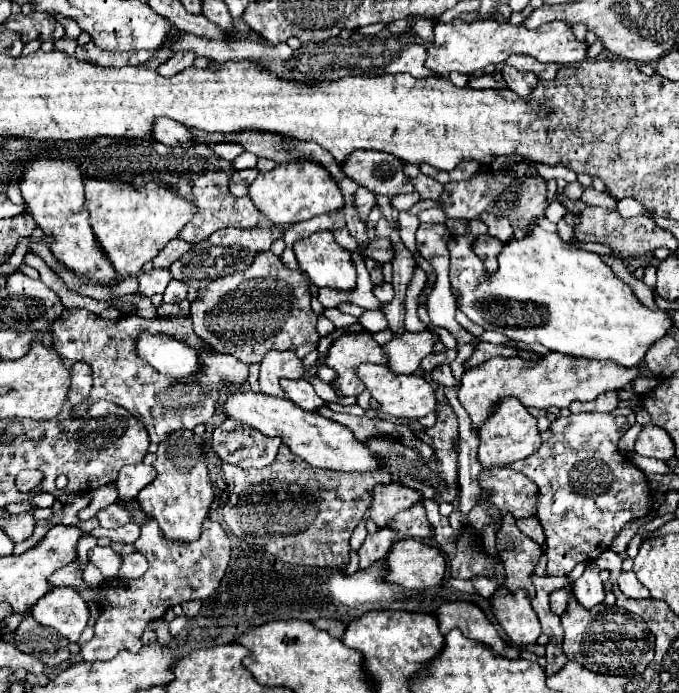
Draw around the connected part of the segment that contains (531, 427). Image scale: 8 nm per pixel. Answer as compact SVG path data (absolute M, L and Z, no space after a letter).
M507 398L501 402L501 406L497 406L495 414L481 426L479 440L481 440L479 462L483 468L507 466L511 462L523 460L527 456L531 456L533 452L537 452L541 446L537 418L531 416L529 410L525 406L521 406L521 402L517 402L515 398Z

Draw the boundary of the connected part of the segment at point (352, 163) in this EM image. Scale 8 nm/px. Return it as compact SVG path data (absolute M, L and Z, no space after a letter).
M355 150L345 162L341 162L341 170L359 186L387 198L397 194L409 194L415 190L403 174L403 162L399 158L393 158L393 154Z

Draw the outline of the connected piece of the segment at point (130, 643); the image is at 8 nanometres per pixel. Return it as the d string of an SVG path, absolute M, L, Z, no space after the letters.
M211 518L205 520L201 538L191 544L173 544L165 540L159 532L157 522L147 520L141 526L141 536L133 546L147 558L149 570L140 578L125 580L125 583L120 585L118 577L103 584L107 604L100 606L101 615L94 625L93 640L81 646L83 658L99 660L113 658L121 650L137 652L143 646L141 634L145 626L153 620L162 618L167 608L195 598L209 598L217 590L221 578L225 576L231 556L231 546L225 530L219 522Z

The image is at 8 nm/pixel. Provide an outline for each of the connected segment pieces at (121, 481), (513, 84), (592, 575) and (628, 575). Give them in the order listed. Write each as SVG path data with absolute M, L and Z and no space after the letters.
M133 464L119 470L115 488L119 498L137 498L137 494L155 480L155 468L147 464Z
M505 66L503 68L503 76L505 76L505 82L507 86L515 92L515 94L521 94L521 98L527 98L535 86L537 86L537 76L531 74L531 72L517 72L513 70L511 66Z
M589 562L583 576L573 582L571 590L573 590L573 596L579 600L579 604L585 608L593 608L601 604L605 598L605 590L599 578L599 566L595 562Z
M621 572L617 584L619 584L619 590L629 598L649 598L649 590L641 586L641 582L633 576L633 572Z

